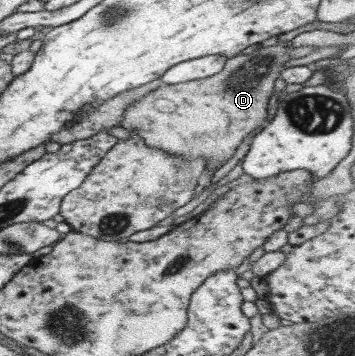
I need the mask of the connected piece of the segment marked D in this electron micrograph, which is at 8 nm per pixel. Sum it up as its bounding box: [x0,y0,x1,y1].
[120,42,291,170]

